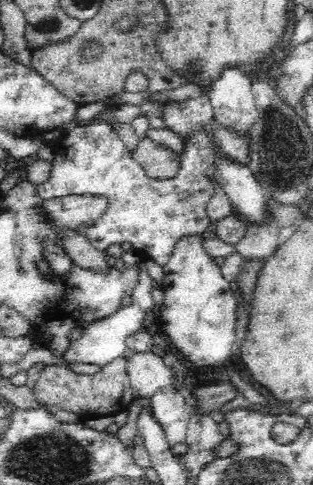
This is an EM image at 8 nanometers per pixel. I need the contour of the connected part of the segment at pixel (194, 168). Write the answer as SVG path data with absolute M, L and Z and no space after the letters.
M107 112L94 117L90 122L76 124L67 127L65 133L51 144L55 158L51 160L51 173L44 181L34 184L36 195L43 200L62 199L63 197L91 195L101 196L106 200L104 211L91 222L79 226L89 242L97 249L104 251L111 244L123 244L129 242L132 250L142 258L151 258L157 264L163 266L173 256L173 250L179 240L187 236L199 236L207 230L211 219L207 215L206 205L213 196L215 185L211 178L215 179L213 159L217 153L225 153L231 159L237 159L240 164L248 164L248 132L237 134L232 130L225 130L217 123L215 134L208 138L206 134L197 134L195 138L183 140L184 148L181 154L181 171L175 178L158 179L151 178L146 170L139 165L119 139L119 135L113 128L112 120L101 122L101 117L108 117Z

